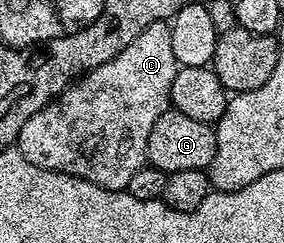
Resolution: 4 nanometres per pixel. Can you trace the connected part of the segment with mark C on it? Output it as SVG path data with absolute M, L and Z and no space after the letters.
M153 22L136 36L136 40L132 40L132 44L128 44L128 48L124 48L124 52L71 82L57 98L36 112L36 116L28 116L24 128L20 128L16 148L29 162L36 164L36 168L71 174L105 190L125 191L132 176L147 165L148 132L152 132L152 124L160 120L165 110L171 109L170 89L178 67L176 55L172 52L169 25Z

